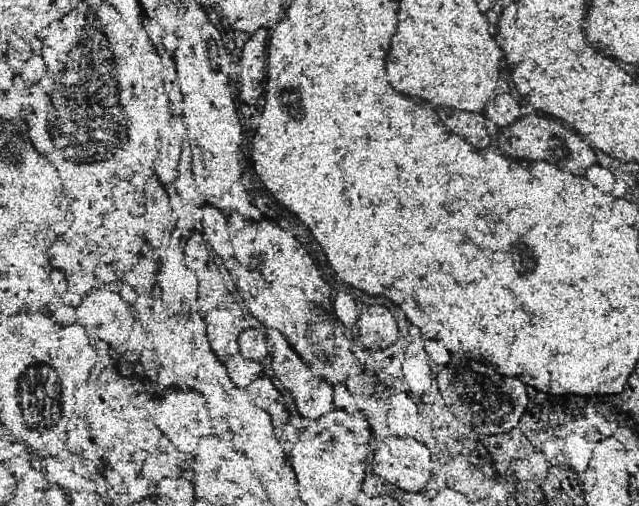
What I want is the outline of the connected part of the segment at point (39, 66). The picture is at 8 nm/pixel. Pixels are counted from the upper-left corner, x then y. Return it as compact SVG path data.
M31 55L29 59L27 59L27 63L25 63L25 67L23 67L23 81L27 83L27 85L31 85L31 83L37 83L43 75L45 75L45 61L43 61L43 57L41 55Z

